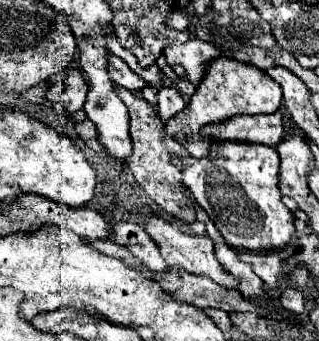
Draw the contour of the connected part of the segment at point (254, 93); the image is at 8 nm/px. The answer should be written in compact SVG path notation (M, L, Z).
M220 57L212 61L212 67L208 67L208 75L204 77L204 83L196 87L196 93L192 95L186 109L166 123L166 129L192 157L202 159L210 153L210 145L212 145L212 139L208 139L208 135L206 137L200 135L202 127L220 123L234 115L244 115L244 113L248 115L276 113L280 105L282 105L282 91L272 77L268 77L264 71L252 65Z

